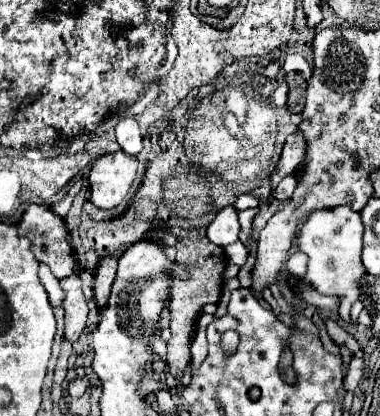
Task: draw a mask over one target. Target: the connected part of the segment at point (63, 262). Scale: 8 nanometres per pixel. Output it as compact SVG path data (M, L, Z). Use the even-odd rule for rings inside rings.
M29 205L17 223L21 237L31 241L31 249L37 261L47 263L57 279L63 279L75 271L75 257L69 245L69 233L59 215L45 205Z

